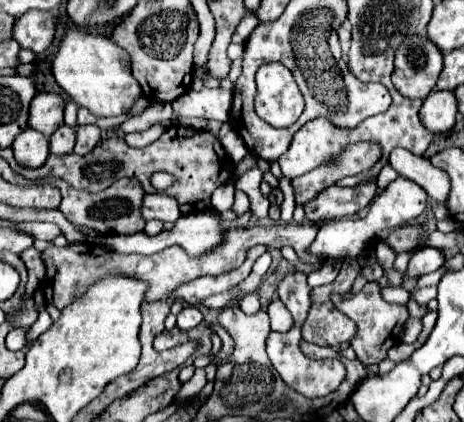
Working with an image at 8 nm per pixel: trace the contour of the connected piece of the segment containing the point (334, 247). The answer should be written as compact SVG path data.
M399 176L397 180L393 180L371 204L371 210L365 218L341 218L341 220L335 220L335 222L327 222L319 234L317 234L317 240L313 242L311 250L315 254L321 254L325 258L335 258L335 260L343 260L343 258L355 258L361 250L363 250L363 244L369 244L373 242L373 238L385 230L393 230L393 228L399 228L401 224L407 224L411 220L415 220L423 210L425 210L425 204L427 204L427 194L421 186L417 186L415 182L409 182L407 178Z

